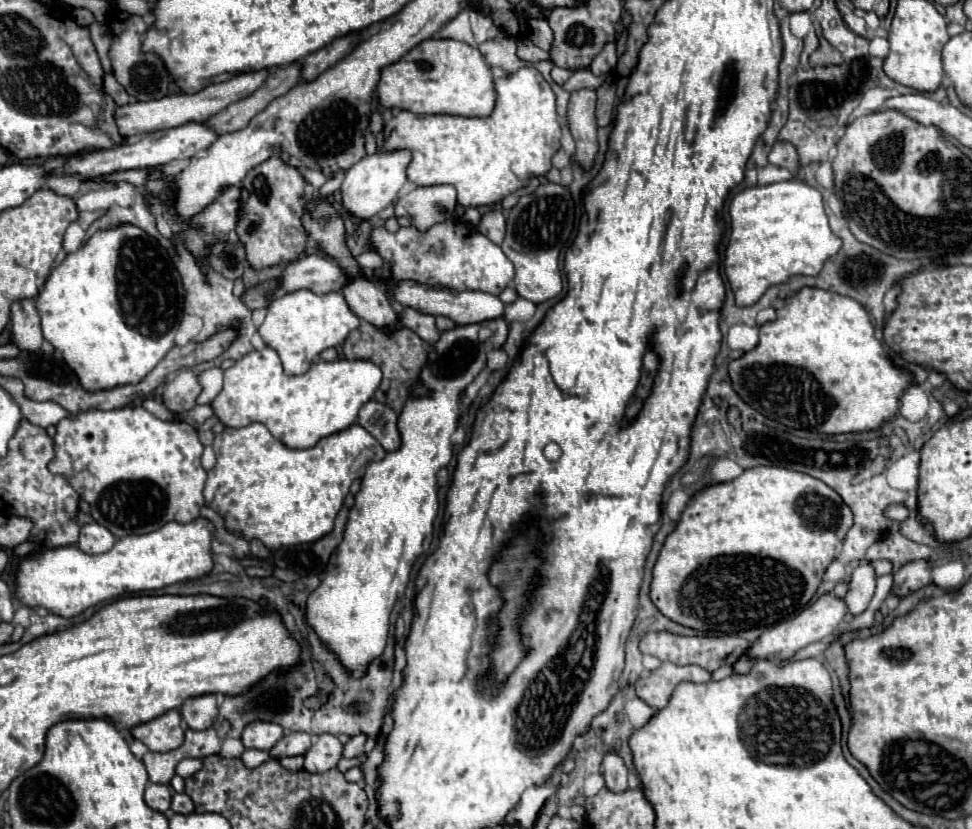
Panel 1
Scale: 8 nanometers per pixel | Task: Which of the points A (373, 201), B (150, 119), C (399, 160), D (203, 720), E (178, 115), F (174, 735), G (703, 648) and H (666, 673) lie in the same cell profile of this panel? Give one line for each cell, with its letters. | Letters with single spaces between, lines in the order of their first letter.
A C
B E
D
F
G
H

